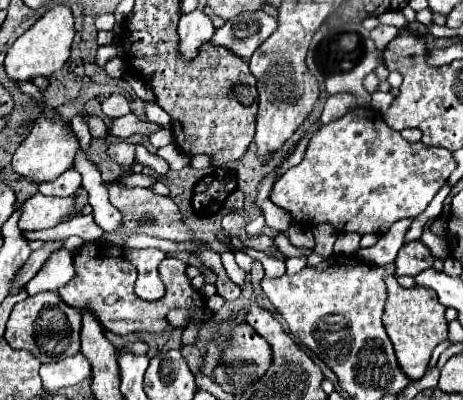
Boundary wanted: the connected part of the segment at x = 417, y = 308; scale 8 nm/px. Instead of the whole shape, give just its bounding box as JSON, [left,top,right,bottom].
[382,276,446,380]

